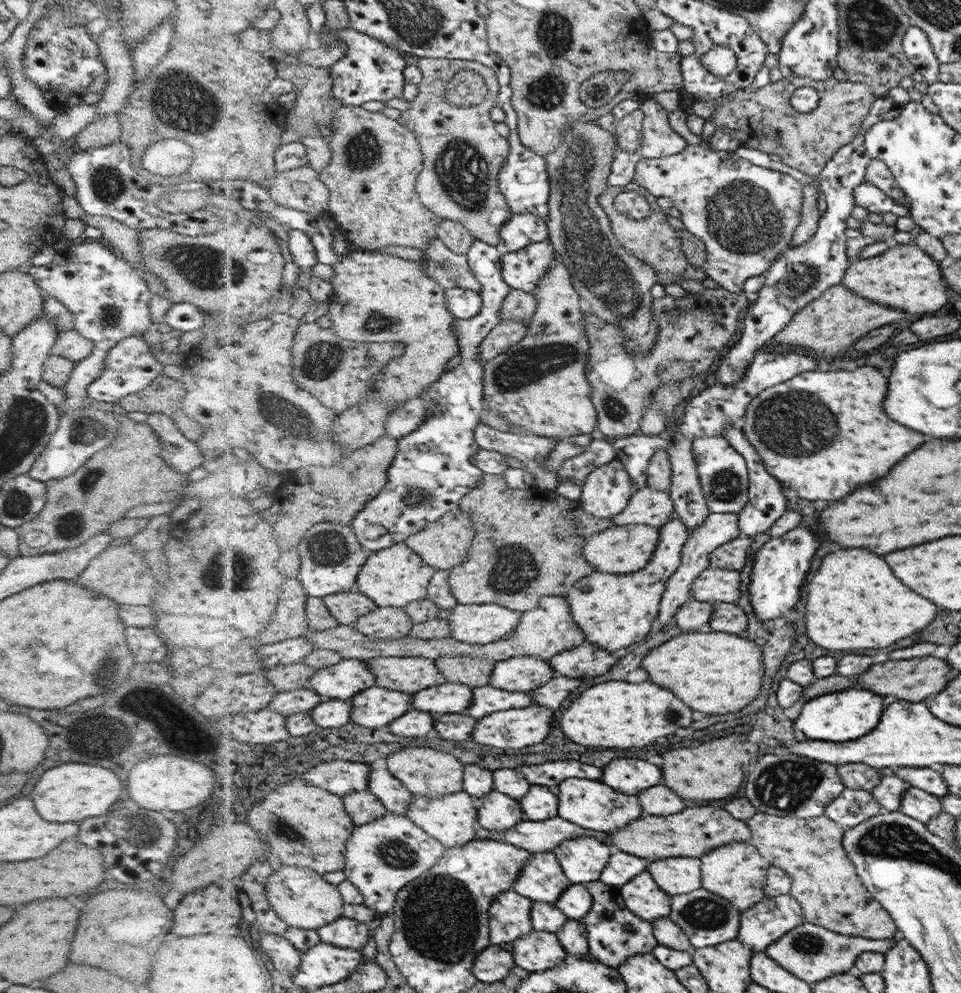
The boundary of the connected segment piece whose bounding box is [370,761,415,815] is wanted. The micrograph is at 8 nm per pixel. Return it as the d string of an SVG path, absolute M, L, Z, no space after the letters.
M381 761L374 764L370 790L396 814L407 815L415 801L415 794Z

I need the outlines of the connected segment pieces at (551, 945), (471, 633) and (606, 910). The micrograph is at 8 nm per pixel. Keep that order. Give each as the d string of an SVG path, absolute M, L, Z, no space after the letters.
M534 930L513 943L513 958L516 966L530 973L544 972L565 960L568 952L555 933Z
M459 604L448 618L452 623L452 636L470 645L492 644L509 637L514 629L518 628L522 613L509 610L505 606L496 604L468 605Z
M593 881L585 884L585 888L593 898L590 912L584 917L583 923L589 935L589 954L598 962L618 969L631 956L652 953L659 945L653 934L652 923L638 918L638 915L625 906L620 888L609 886L608 883Z

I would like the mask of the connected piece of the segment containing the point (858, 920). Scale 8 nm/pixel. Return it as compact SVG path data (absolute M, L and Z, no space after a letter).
M756 813L746 821L752 832L751 843L770 862L770 866L784 870L793 880L790 894L799 902L806 923L814 923L837 931L838 934L852 935L874 940L893 938L897 925L889 911L881 905L864 885L857 874L854 862L844 847L844 828L825 814L816 818L780 817Z

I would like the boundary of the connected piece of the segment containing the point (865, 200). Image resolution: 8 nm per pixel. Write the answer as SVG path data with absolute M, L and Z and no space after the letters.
M862 182L853 190L853 197L855 205L866 208L872 218L883 215L886 212L892 212L896 216L910 217L910 203L900 206L892 198L886 196L882 190L870 183Z

